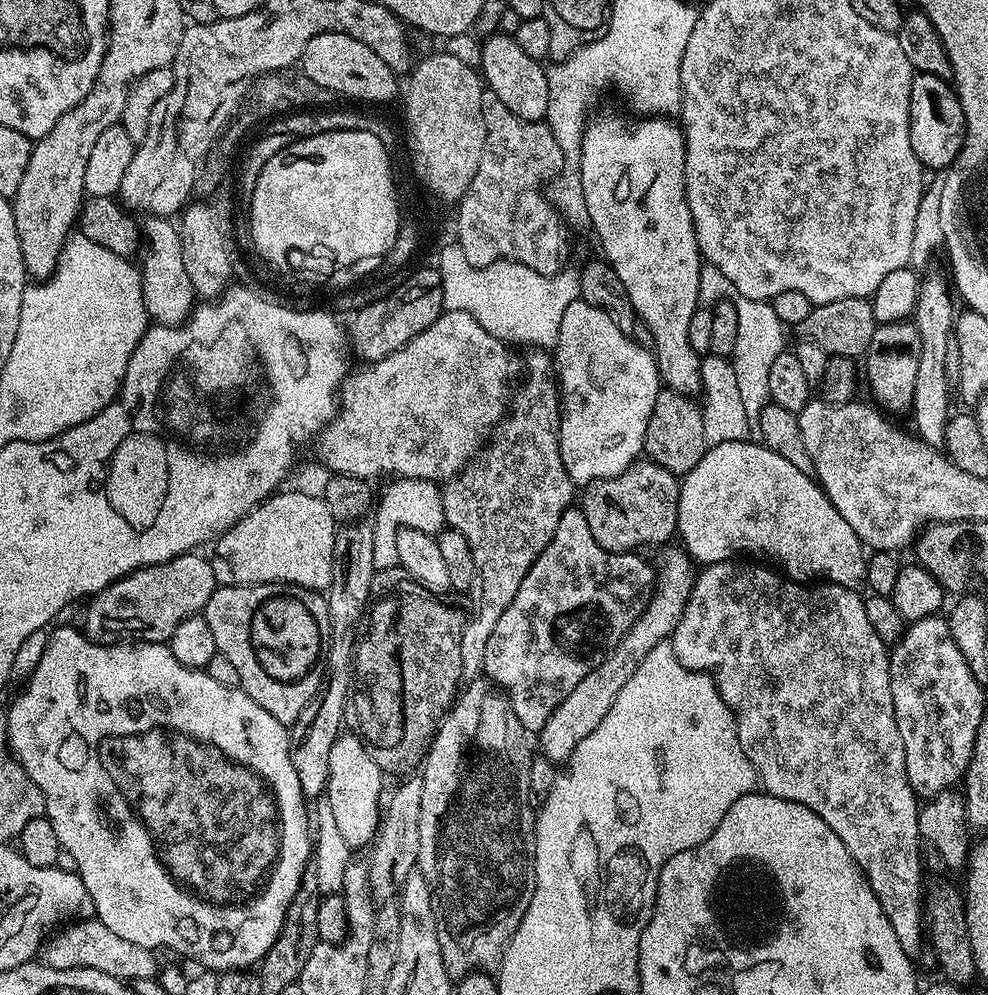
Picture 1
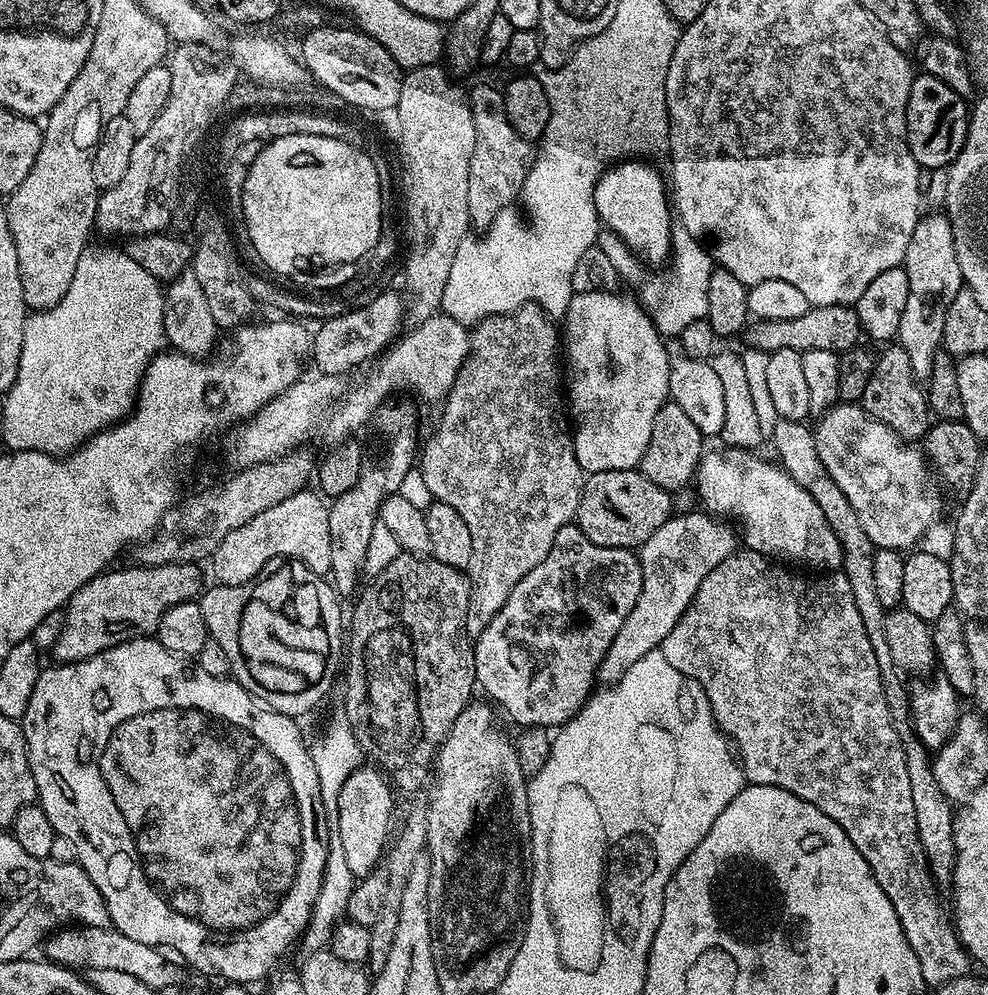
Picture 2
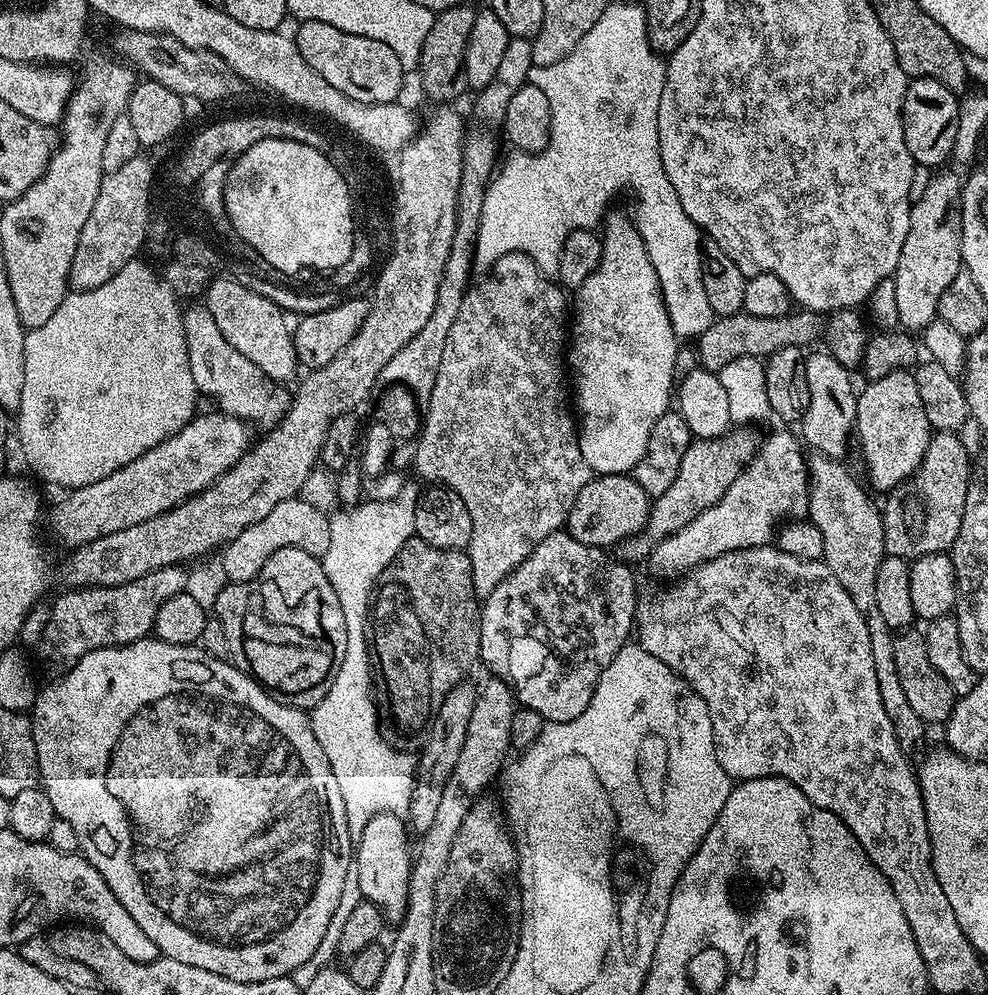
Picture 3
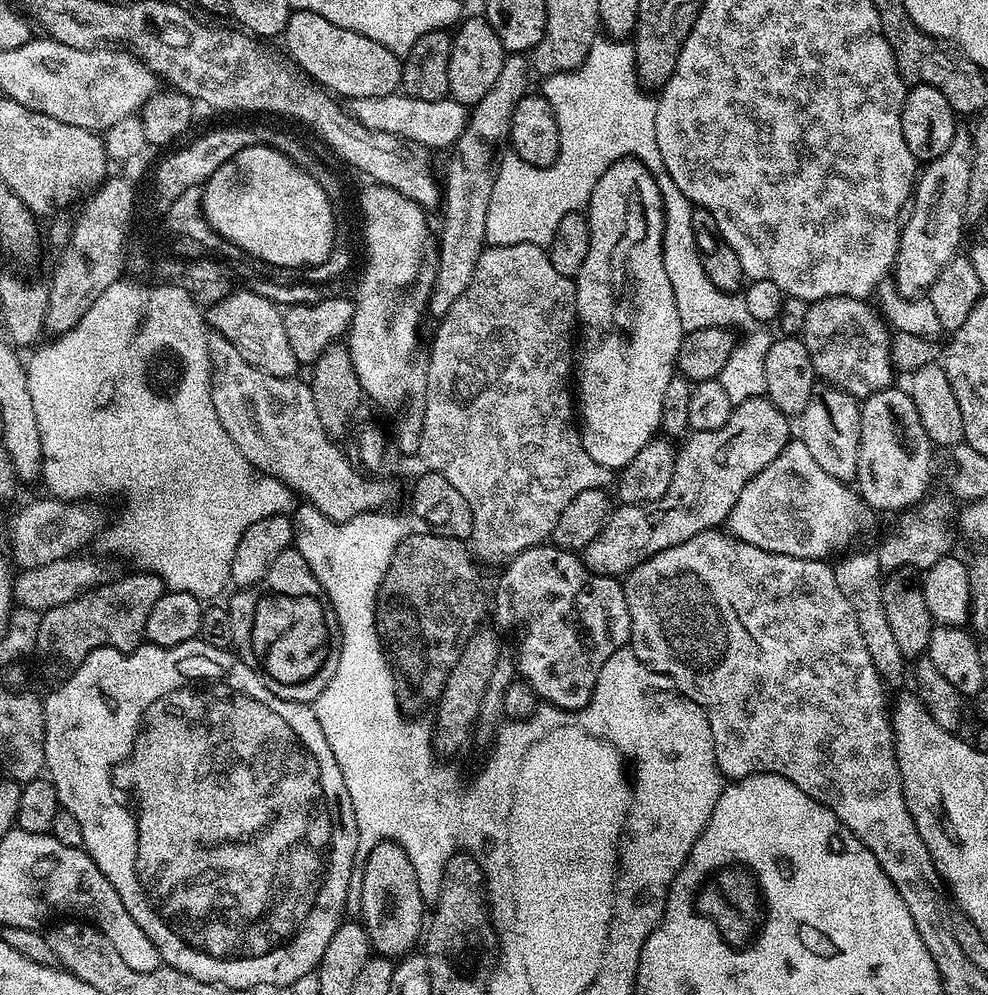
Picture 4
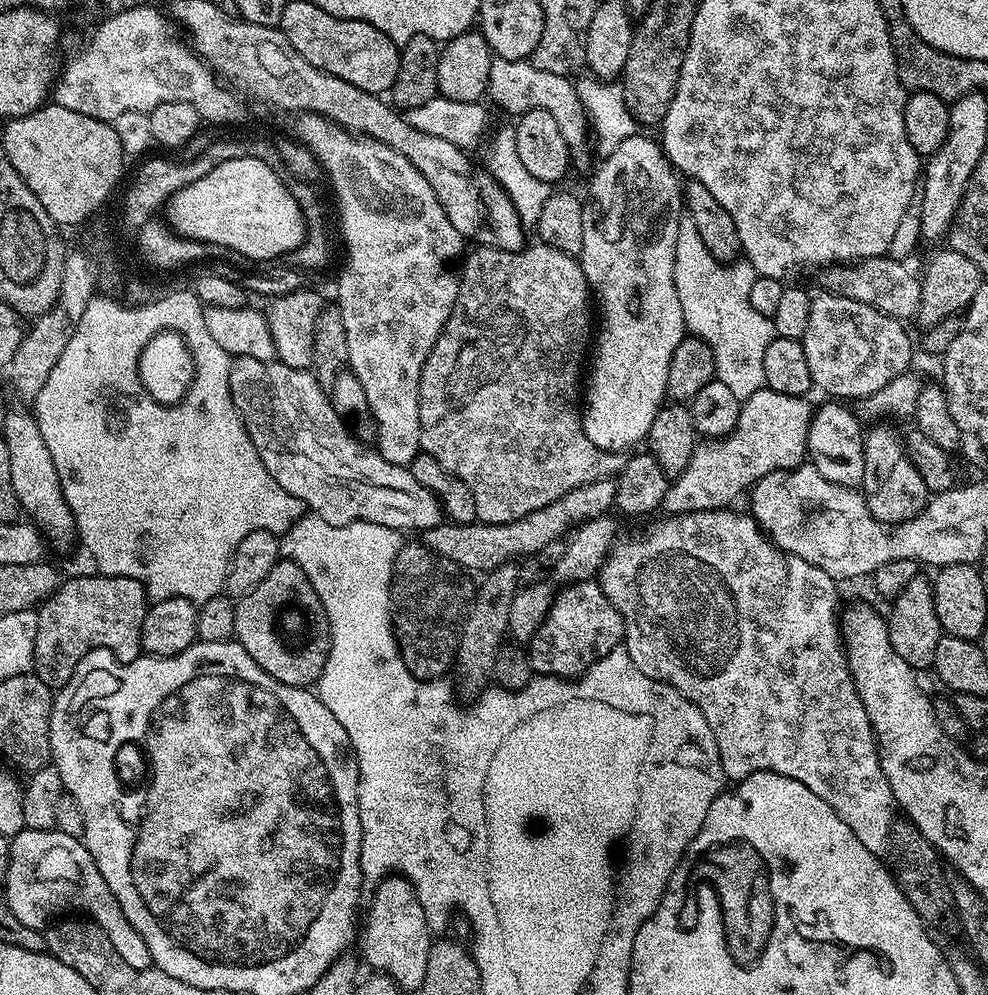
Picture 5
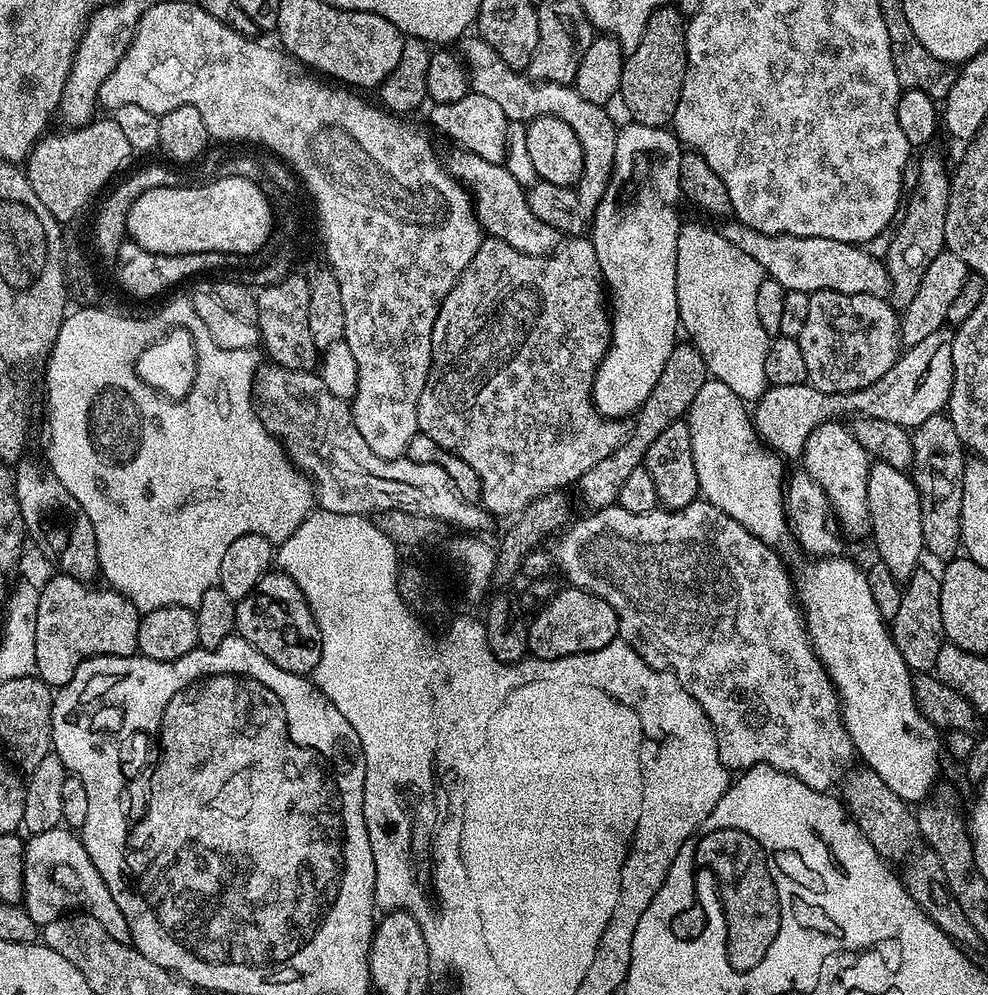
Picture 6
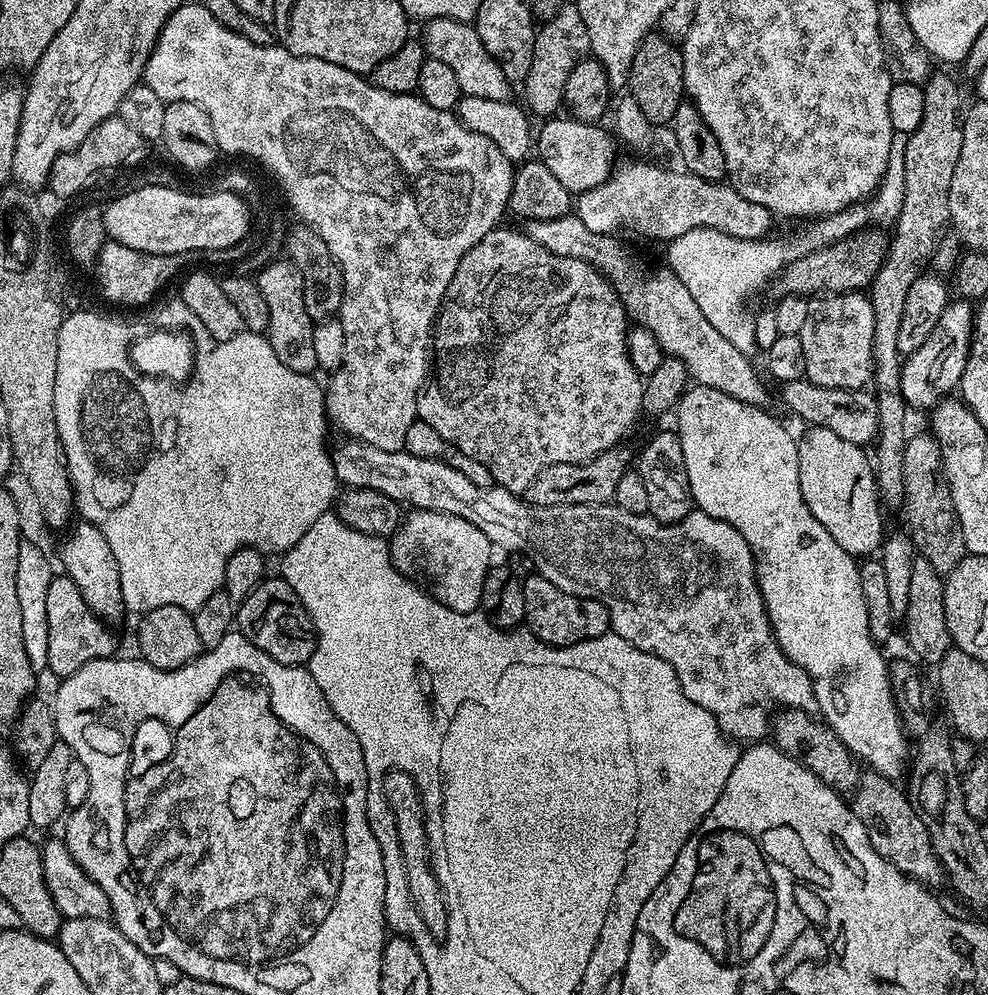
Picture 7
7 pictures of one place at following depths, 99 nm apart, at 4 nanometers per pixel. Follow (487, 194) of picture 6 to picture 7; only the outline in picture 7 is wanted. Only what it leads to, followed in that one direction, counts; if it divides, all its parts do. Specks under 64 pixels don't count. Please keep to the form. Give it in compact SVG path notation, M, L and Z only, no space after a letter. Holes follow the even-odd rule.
M574 214L553 220L527 221L526 234L550 250L550 254L587 260L608 277L608 283L616 289L624 311L655 338L664 356L678 358L688 367L689 377L696 384L722 390L722 394L730 394L730 398L738 398L738 402L767 405L768 388L760 381L759 374L751 364L753 361L740 350L734 350L734 346L730 346L730 342L726 342L726 338L722 338L714 326L710 326L710 318L702 314L698 302L694 302L694 294L682 286L671 268L640 268L634 257L624 256L624 244L616 240L620 238L590 234L582 218Z

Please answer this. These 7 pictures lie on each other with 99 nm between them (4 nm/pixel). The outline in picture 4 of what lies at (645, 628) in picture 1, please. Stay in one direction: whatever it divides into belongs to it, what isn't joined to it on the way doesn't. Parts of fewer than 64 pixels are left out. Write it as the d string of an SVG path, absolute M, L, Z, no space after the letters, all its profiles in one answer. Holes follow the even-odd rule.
M792 438L766 470L746 482L738 502L734 502L734 510L730 510L726 528L742 542L758 546L758 550L827 561L853 547L852 539L864 524L864 512L866 505L859 495L845 481L830 478L814 462L804 443Z

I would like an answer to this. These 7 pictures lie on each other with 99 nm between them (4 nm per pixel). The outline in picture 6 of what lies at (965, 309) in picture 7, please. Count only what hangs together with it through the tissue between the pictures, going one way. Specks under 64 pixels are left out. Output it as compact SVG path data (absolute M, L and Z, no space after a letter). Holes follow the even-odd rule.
M941 330L934 334L929 334L926 338L922 338L922 342L918 342L918 346L904 348L894 362L894 366L890 366L890 370L886 370L886 374L882 374L882 378L878 378L878 382L874 382L862 390L854 390L853 392L823 392L807 382L798 386L770 386L764 391L762 398L755 401L754 411L751 413L752 422L756 426L756 432L760 435L760 439L777 456L781 458L789 458L788 456L800 458L804 454L806 438L810 438L810 434L818 426L825 424L827 420L837 419L841 415L839 412L853 412L851 415L856 418L861 416L882 418L882 422L894 422L898 426L909 430L922 426L922 422L926 422L926 418L939 416L948 407L950 390L954 382L952 338L953 333L951 331Z

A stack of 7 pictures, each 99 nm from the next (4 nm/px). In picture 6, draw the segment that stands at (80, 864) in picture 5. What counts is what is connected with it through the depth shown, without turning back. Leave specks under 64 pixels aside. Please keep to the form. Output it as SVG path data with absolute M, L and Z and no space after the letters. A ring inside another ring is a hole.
M64 826L27 837L24 846L22 907L41 926L54 922L65 914L83 910L99 922L102 930L110 934L110 938L123 944L132 942L130 926L126 926L126 918L122 910L118 910L118 902L110 898L110 890L106 882L102 882L102 874L98 874L94 862L90 862L90 854L86 854L84 843L79 835L73 834Z

